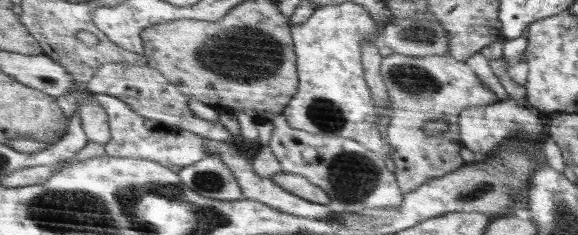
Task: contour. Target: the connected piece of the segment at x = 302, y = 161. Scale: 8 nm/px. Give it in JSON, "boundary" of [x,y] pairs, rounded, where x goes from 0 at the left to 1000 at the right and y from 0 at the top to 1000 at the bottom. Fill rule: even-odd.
{"boundary":[[[486,481],[467,515],[472,562],[465,634],[479,668],[491,736],[507,736],[555,796],[576,855],[576,902],[621,902],[628,889],[685,889],[696,872],[697,821],[664,672],[625,604],[571,566],[535,566],[510,549]]]}

